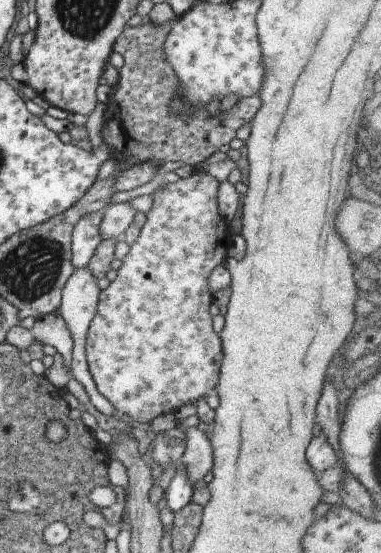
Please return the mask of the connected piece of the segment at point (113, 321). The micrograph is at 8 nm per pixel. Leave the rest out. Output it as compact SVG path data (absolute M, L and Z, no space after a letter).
M192 172L187 178L180 178L174 183L164 182L164 186L153 192L152 206L145 213L146 220L144 226L140 229L136 240L129 244L129 250L120 260L120 266L116 270L114 280L109 282L108 286L98 293L98 300L95 306L95 314L88 324L87 335L85 338L85 358L88 366L88 372L94 382L94 386L100 396L104 396L114 410L119 414L130 416L132 422L136 420L138 424L150 423L156 416L162 414L174 413L177 408L184 404L195 404L199 398L206 396L214 391L216 382L218 382L218 372L222 360L221 340L219 334L212 329L211 316L208 312L211 304L212 293L208 288L208 275L216 266L224 265L228 261L226 254L227 248L231 244L232 232L229 222L225 221L218 212L217 187L218 180L202 172Z

